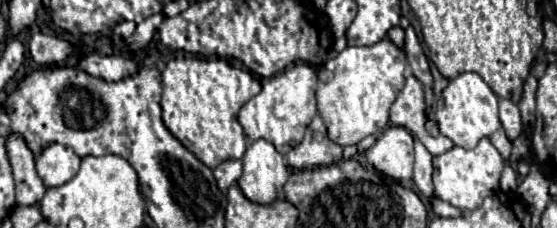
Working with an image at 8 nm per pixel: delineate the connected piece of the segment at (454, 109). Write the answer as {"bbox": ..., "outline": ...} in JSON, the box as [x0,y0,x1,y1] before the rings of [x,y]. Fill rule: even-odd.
{"bbox":[434,72,516,192],"outline":[[[476,72],[460,74],[442,90],[442,96],[436,102],[434,118],[438,122],[440,134],[448,136],[456,146],[474,148],[482,138],[492,140],[492,144],[498,148],[498,152],[504,158],[504,172],[500,178],[500,189],[504,192],[516,190],[516,172],[510,166],[512,142],[504,136],[504,128],[500,128],[498,96],[492,92],[492,88]]]}

